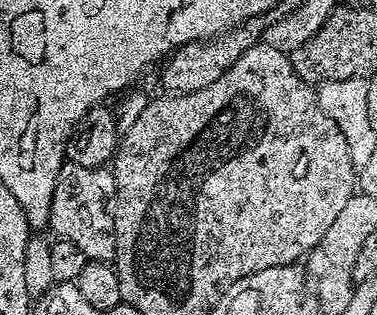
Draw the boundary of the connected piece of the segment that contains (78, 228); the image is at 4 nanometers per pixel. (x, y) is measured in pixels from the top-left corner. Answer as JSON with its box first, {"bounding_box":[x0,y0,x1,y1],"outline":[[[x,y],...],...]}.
{"bounding_box":[47,162,115,261],"outline":[[[70,162],[63,163],[49,206],[47,223],[50,231],[55,231],[58,239],[81,246],[81,254],[85,254],[88,260],[114,261],[115,222],[109,207],[114,195],[115,177],[106,167],[86,168]]]}

